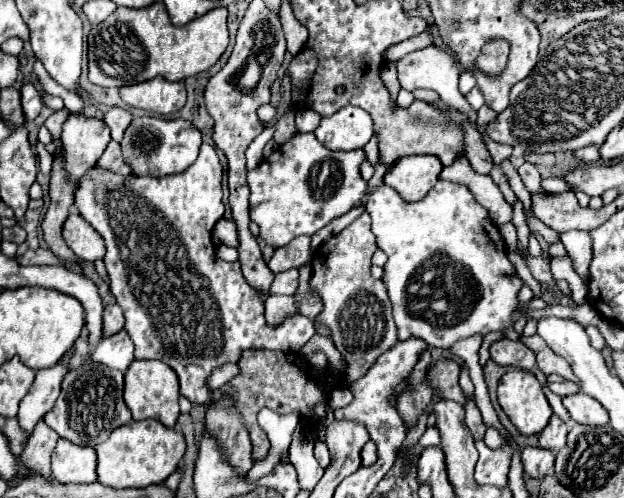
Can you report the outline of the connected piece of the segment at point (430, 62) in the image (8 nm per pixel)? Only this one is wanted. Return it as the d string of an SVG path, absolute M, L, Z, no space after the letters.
M428 46L428 48L422 48L422 50L416 50L416 52L410 52L406 54L404 58L400 58L396 62L396 70L398 70L398 82L404 90L412 92L416 88L428 88L428 90L434 90L438 92L438 96L454 110L458 112L464 112L468 116L468 120L472 122L474 128L478 128L476 124L476 110L468 104L468 100L458 92L458 76L460 76L460 66L456 64L456 60L444 52L444 50L438 50L434 46Z

